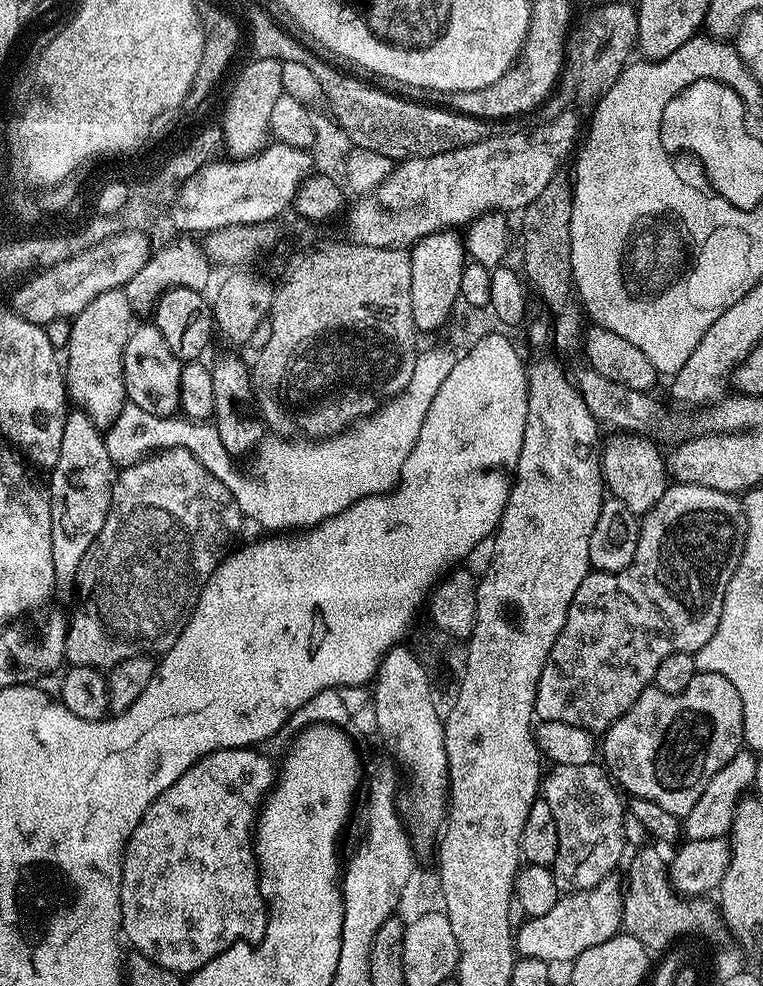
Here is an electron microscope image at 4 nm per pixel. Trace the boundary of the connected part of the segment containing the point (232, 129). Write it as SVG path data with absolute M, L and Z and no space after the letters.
M253 59L240 72L232 93L228 96L228 105L224 108L223 147L229 157L244 160L258 153L270 140L269 130L271 108L284 94L282 86L282 63L274 59Z

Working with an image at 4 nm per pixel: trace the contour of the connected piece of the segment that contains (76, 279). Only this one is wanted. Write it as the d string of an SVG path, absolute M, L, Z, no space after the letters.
M143 231L119 232L116 236L88 245L80 253L56 266L37 271L31 278L25 279L25 284L13 294L11 307L30 322L41 326L48 326L51 320L59 316L75 318L98 294L114 288L123 289L130 278L134 278L134 274L146 266L154 248L148 245L144 236Z

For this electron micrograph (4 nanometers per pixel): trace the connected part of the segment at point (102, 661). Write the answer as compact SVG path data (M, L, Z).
M163 448L134 466L119 469L112 485L112 509L78 566L74 592L80 595L80 608L70 612L64 651L69 665L110 670L135 656L171 650L210 574L224 559L227 544L239 534L242 513L234 494L202 466L199 455L190 448Z

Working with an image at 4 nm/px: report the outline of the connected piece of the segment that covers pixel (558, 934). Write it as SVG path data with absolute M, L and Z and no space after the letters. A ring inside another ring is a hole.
M610 875L590 890L561 895L554 910L525 919L525 924L514 932L517 953L521 957L533 956L549 962L571 962L582 950L590 950L590 946L598 946L598 942L606 942L617 935L624 923L624 890L621 881L616 879L615 875Z

